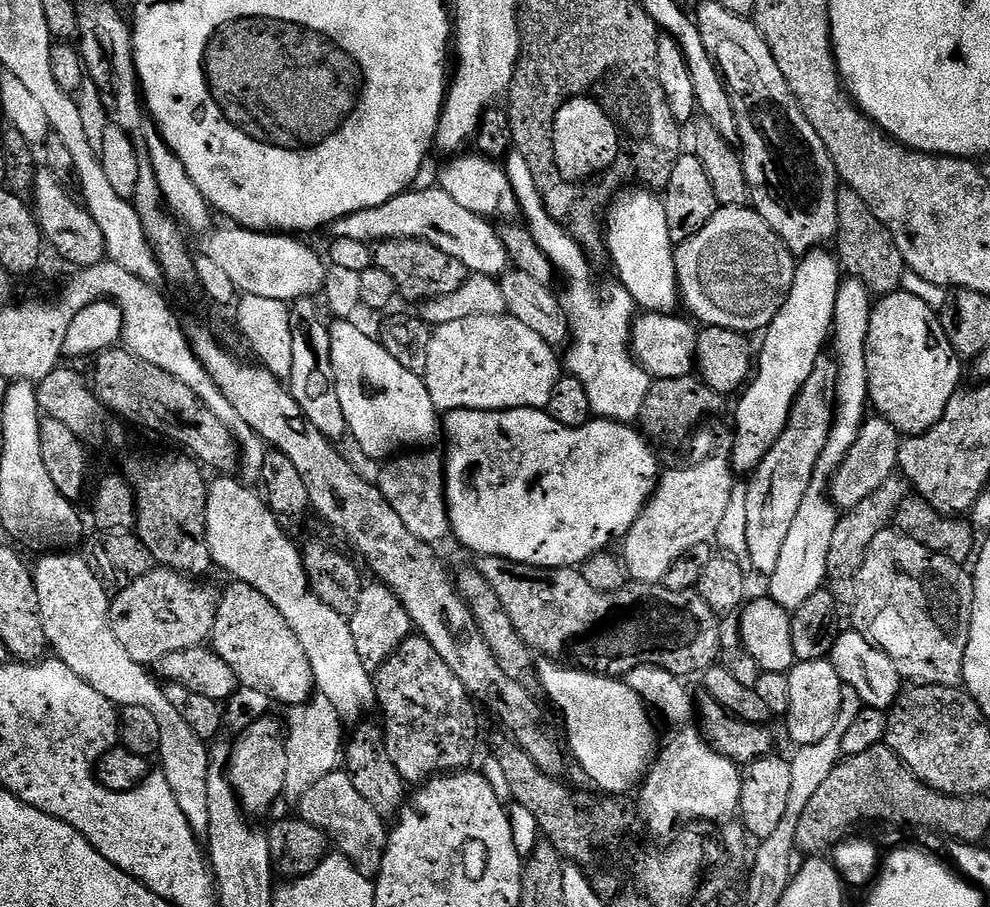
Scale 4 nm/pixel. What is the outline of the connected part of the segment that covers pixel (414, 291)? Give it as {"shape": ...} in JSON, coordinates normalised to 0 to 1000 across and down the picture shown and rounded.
{"shape":[[[385,265],[378,273],[378,291],[398,307],[398,315],[405,327],[419,333],[441,331],[444,326],[459,324],[459,320],[466,318],[475,303],[463,284],[446,280],[442,271],[434,271],[434,267],[429,265]]]}

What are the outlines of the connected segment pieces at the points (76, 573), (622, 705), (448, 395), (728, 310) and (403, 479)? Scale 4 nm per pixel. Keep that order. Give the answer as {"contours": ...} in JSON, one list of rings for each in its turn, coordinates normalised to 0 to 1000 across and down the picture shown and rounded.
{"contours":[[[[61,606],[56,611],[44,611],[37,622],[34,622],[34,634],[36,637],[36,649],[38,650],[38,668],[40,669],[40,680],[42,681],[42,690],[46,695],[46,703],[48,705],[48,713],[55,720],[56,727],[61,728],[67,734],[71,734],[71,739],[75,739],[75,743],[79,743],[79,748],[83,748],[83,752],[87,752],[91,756],[95,756],[95,761],[99,761],[99,765],[103,765],[103,770],[107,770],[112,776],[120,778],[122,782],[131,778],[143,778],[143,783],[152,783],[152,787],[156,787],[156,792],[160,796],[160,805],[162,806],[162,827],[160,830],[160,839],[162,838],[161,850],[168,858],[168,862],[172,867],[172,871],[176,871],[176,880],[180,883],[180,889],[184,892],[184,897],[188,897],[188,906],[192,911],[195,918],[199,923],[207,923],[211,915],[212,908],[212,889],[209,888],[209,861],[211,860],[211,836],[213,834],[209,817],[200,814],[200,809],[196,805],[192,805],[192,799],[188,796],[188,792],[184,792],[184,787],[180,787],[180,783],[171,774],[166,764],[166,754],[146,733],[135,730],[135,725],[131,725],[131,721],[127,721],[127,716],[123,713],[123,708],[119,708],[111,686],[111,653],[107,647],[106,641],[99,634],[96,625],[88,616],[85,617],[81,613],[69,613],[68,607]]],[[[549,725],[546,732],[544,729],[543,741],[544,736],[545,754],[570,793],[574,806],[572,825],[577,837],[579,834],[586,841],[587,849],[610,875],[634,873],[638,868],[639,872],[655,854],[665,832],[663,807],[655,791],[657,785],[645,765],[629,749],[571,734],[558,725]]],[[[484,348],[483,351],[467,351],[464,355],[451,355],[441,357],[436,362],[434,373],[434,390],[430,390],[430,408],[426,411],[430,430],[434,430],[434,443],[438,443],[440,453],[452,456],[459,452],[491,452],[492,454],[506,454],[512,450],[544,450],[553,451],[556,443],[556,433],[560,431],[563,419],[568,413],[568,401],[562,398],[563,385],[557,379],[553,379],[547,373],[547,368],[539,368],[535,359],[530,359],[528,355],[523,355],[523,351],[514,348]]],[[[759,227],[745,229],[724,228],[723,235],[717,240],[717,245],[713,245],[713,249],[709,249],[709,254],[705,254],[705,258],[701,258],[697,265],[690,265],[687,269],[682,270],[681,277],[683,280],[683,315],[687,319],[690,338],[695,338],[708,353],[706,355],[708,358],[717,362],[736,362],[742,366],[753,368],[761,368],[760,366],[764,365],[767,367],[769,364],[775,363],[778,355],[782,355],[786,342],[790,342],[790,337],[802,315],[802,302],[806,290],[805,283],[792,270],[790,262],[786,262],[786,258],[782,258],[782,254],[778,254],[776,246]]],[[[436,496],[414,498],[391,508],[380,526],[380,535],[414,589],[432,599],[442,600],[456,588],[448,523],[451,507],[445,499],[432,497]]]]}

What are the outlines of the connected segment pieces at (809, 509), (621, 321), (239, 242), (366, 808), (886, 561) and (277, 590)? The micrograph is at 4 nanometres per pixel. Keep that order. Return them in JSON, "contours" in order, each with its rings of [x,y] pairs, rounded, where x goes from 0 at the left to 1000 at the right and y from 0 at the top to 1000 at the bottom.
{"contours":[[[[854,308],[844,321],[838,365],[842,377],[844,373],[842,396],[846,404],[840,473],[834,483],[834,496],[830,496],[824,520],[816,533],[814,549],[810,549],[810,558],[806,558],[806,567],[802,567],[798,589],[794,589],[794,598],[790,601],[790,615],[786,615],[786,628],[782,628],[782,633],[775,641],[775,656],[778,660],[786,664],[786,668],[797,673],[808,670],[820,655],[831,649],[834,644],[832,639],[837,638],[838,598],[842,594],[846,564],[834,544],[837,541],[840,525],[855,505],[859,492],[863,492],[869,471],[873,469],[879,454],[875,412],[875,368],[879,364],[882,334],[882,323],[878,322],[870,309]]],[[[518,165],[513,169],[507,184],[511,196],[515,196],[515,205],[519,205],[525,238],[534,258],[539,262],[539,267],[543,267],[547,280],[556,284],[559,295],[568,309],[570,304],[568,334],[576,367],[576,378],[573,380],[573,413],[584,417],[584,421],[592,426],[599,460],[623,463],[626,467],[645,464],[648,443],[653,443],[653,434],[657,430],[660,416],[643,401],[636,383],[644,336],[638,325],[630,319],[629,313],[605,313],[602,310],[602,300],[594,288],[597,287],[595,279],[591,278],[589,271],[556,236],[547,218],[547,209],[543,209],[543,201],[539,201],[535,179],[531,179],[525,168]]],[[[241,249],[229,250],[222,252],[219,250],[205,261],[207,265],[204,280],[215,289],[220,289],[220,294],[236,310],[239,323],[257,329],[277,329],[284,333],[303,333],[311,329],[307,326],[322,327],[326,323],[327,308],[331,301],[328,283],[324,279],[323,283],[317,275],[301,266],[304,264],[295,258],[276,258],[271,254],[256,254]]],[[[340,849],[329,853],[329,858],[325,858],[325,862],[317,862],[317,867],[313,867],[313,871],[303,878],[301,890],[303,890],[302,903],[313,906],[330,917],[332,927],[338,934],[339,931],[343,934],[340,935],[342,943],[351,944],[367,966],[379,967],[384,959],[384,951],[392,932],[394,913],[393,910],[388,910],[391,908],[389,901],[384,900],[382,893],[378,893],[378,889],[374,889],[374,884],[370,884],[370,880],[366,880],[366,875],[362,875],[362,870],[359,869],[358,862],[352,856],[351,850]]],[[[898,584],[887,589],[887,593],[883,593],[883,598],[879,598],[876,609],[873,610],[873,619],[867,628],[867,633],[863,636],[863,645],[865,644],[865,667],[861,670],[861,684],[864,696],[871,699],[871,703],[875,703],[875,708],[879,708],[884,714],[890,714],[893,720],[903,730],[903,734],[908,739],[910,746],[914,751],[924,752],[926,754],[946,754],[947,756],[956,756],[957,759],[967,757],[974,748],[974,727],[976,725],[976,712],[980,703],[980,686],[982,685],[982,674],[984,673],[984,646],[982,645],[983,636],[974,632],[975,627],[971,623],[966,622],[960,615],[956,615],[952,611],[941,609],[935,602],[931,602],[923,593],[919,593],[911,585]]],[[[218,527],[210,536],[210,557],[208,558],[208,591],[214,612],[214,621],[219,627],[234,634],[235,641],[257,646],[293,686],[293,695],[301,699],[301,708],[305,708],[305,717],[309,717],[309,725],[313,725],[313,734],[317,739],[319,759],[326,771],[332,772],[337,783],[343,788],[344,795],[363,795],[372,779],[381,775],[380,755],[374,738],[362,725],[362,712],[358,712],[358,699],[352,689],[353,680],[346,679],[341,673],[333,673],[329,664],[325,664],[316,655],[311,645],[311,634],[307,627],[307,614],[302,603],[298,604],[296,592],[290,591],[285,584],[270,555],[262,546],[258,547],[251,538],[245,538],[238,527]]]]}

